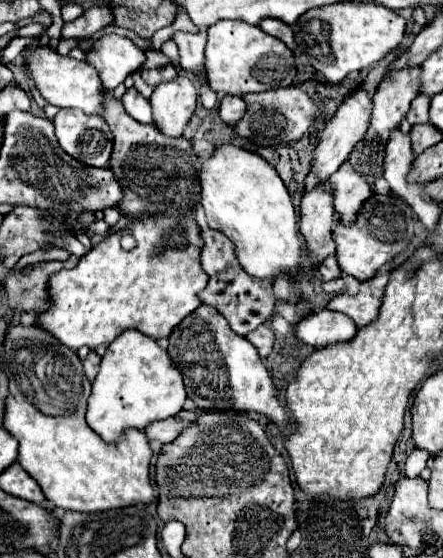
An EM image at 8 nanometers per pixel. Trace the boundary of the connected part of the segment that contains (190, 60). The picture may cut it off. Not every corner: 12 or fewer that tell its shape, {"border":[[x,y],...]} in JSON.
{"border":[[207,29],[200,34],[176,32],[180,66],[200,74]]}

